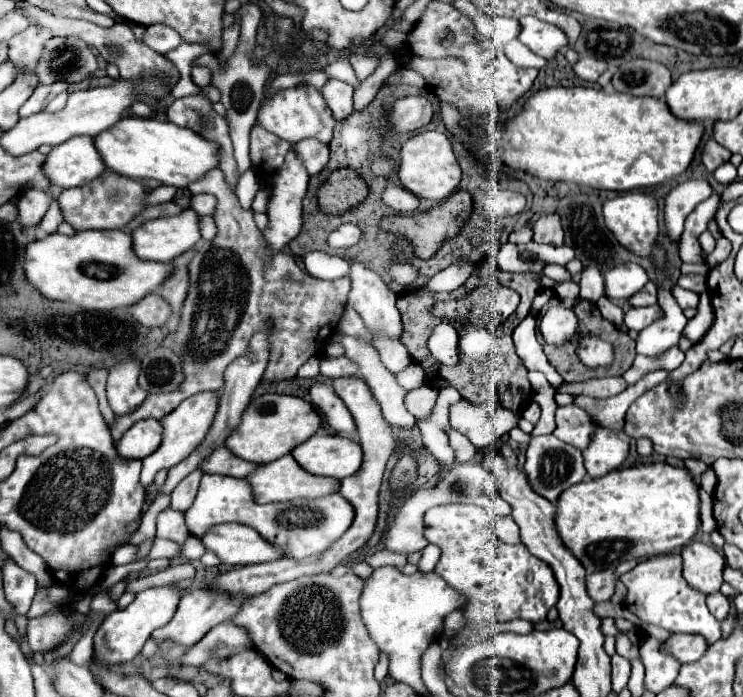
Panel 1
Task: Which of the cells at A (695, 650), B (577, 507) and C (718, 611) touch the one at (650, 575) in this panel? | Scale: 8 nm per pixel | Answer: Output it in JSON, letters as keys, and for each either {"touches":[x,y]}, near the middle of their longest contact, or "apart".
{"A":{"touches":[694,632]},"B":{"touches":[658,554]},"C":{"touches":[711,612]}}

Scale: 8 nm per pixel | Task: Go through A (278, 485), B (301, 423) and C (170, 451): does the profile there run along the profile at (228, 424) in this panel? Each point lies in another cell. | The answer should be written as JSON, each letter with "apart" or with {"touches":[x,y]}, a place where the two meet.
{"A":"apart","B":{"touches":[239,423]},"C":{"touches":[207,433]}}

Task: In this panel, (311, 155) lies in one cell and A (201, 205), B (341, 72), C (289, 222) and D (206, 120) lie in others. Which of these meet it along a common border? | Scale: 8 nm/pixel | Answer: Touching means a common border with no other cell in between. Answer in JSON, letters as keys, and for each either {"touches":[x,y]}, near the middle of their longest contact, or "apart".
{"A":"apart","B":"apart","C":{"touches":[301,162]},"D":"apart"}

